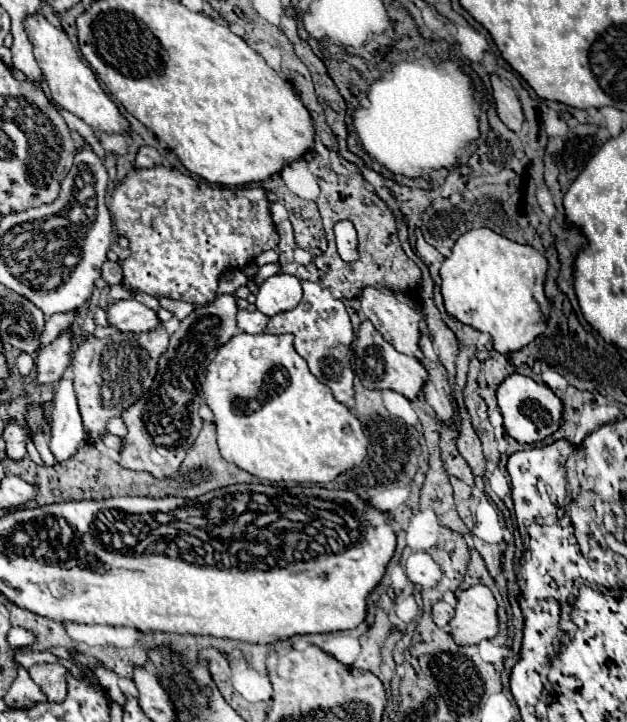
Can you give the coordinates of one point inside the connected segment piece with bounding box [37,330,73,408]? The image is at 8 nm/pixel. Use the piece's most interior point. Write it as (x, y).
(54, 359)

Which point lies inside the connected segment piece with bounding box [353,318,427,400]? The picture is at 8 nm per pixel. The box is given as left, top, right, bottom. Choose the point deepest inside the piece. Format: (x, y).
(385, 368)

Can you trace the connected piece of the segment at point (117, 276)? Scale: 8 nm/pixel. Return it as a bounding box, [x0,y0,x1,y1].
[101,262,123,286]

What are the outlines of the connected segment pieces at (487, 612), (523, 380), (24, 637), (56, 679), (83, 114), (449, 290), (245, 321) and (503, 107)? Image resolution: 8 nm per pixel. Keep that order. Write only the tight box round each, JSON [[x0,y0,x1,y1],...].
[[449,584,499,646],[497,374,563,444],[9,628,35,648],[27,664,69,702],[25,14,129,134],[441,228,549,352],[237,310,269,334],[491,76,525,132]]

